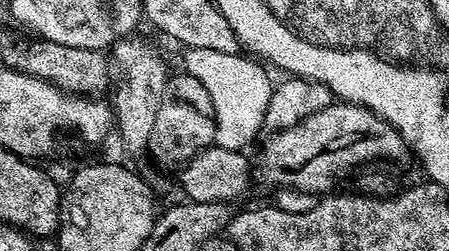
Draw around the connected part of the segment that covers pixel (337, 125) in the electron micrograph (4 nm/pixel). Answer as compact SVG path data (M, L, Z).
M346 101L332 102L296 126L273 133L267 139L258 156L258 164L256 160L257 177L259 174L268 186L293 186L315 196L333 191L332 188L360 164L378 158L400 160L408 154L406 140L390 123L361 104Z

